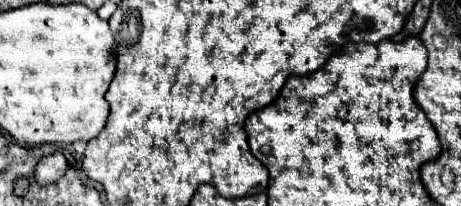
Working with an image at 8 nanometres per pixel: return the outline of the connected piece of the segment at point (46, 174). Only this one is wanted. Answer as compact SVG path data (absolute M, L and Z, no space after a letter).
M54 152L48 156L42 156L34 168L34 178L40 186L48 186L54 184L56 180L60 180L68 170L68 160L64 158L64 154Z

